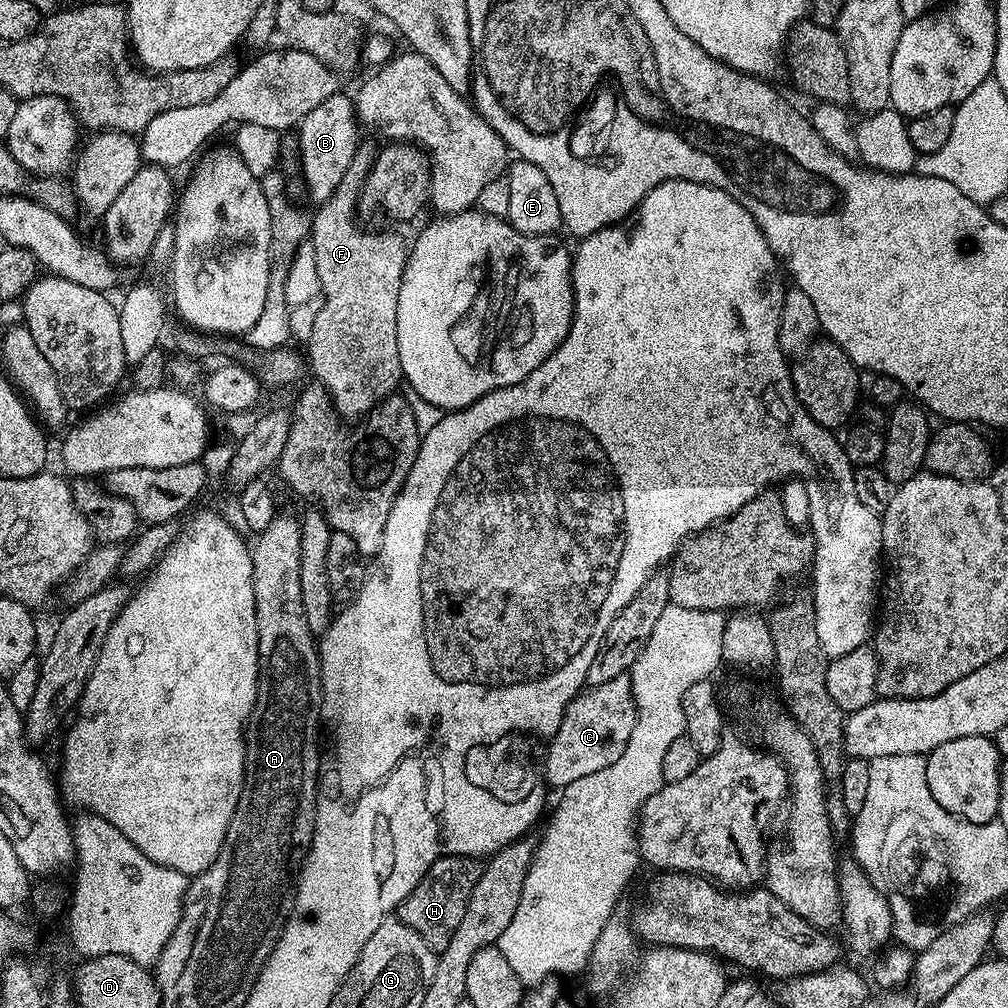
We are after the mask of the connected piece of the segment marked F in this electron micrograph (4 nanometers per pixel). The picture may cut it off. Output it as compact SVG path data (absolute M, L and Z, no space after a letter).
M364 150L357 151L334 194L317 207L320 208L317 212L311 213L310 243L318 268L320 296L324 300L306 341L306 364L316 375L315 383L321 384L331 396L336 415L348 422L367 416L402 384L398 358L398 290L410 244L396 232L367 236L359 228L358 201L369 167L370 156Z

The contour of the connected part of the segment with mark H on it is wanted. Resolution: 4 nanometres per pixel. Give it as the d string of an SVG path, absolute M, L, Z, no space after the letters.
M439 856L418 886L414 886L414 890L410 890L407 898L400 903L398 919L418 933L432 949L446 947L458 922L462 922L466 902L470 902L470 890L478 886L481 867L481 861L474 856Z

